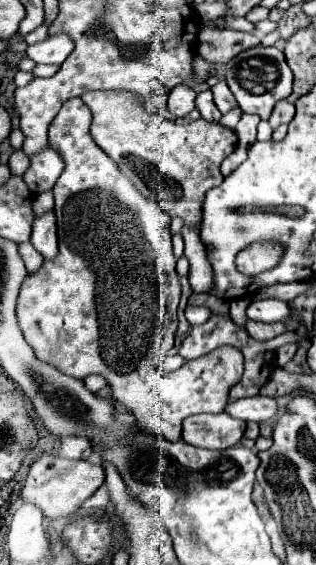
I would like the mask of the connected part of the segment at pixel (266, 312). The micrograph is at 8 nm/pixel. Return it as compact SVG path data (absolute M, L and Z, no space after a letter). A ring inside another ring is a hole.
M256 299L248 305L246 315L248 319L254 321L266 321L266 323L274 323L274 321L282 321L288 315L288 303L286 301L278 301L278 299Z

